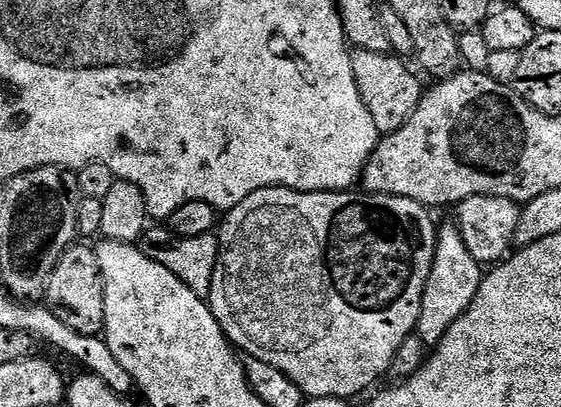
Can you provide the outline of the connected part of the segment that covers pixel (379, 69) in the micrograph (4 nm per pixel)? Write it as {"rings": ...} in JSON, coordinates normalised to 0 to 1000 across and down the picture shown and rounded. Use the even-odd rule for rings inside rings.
{"rings":[[[633,123],[626,135],[629,187],[636,197],[643,246],[651,246],[651,265],[658,265],[658,285],[665,285],[665,305],[672,305],[683,334],[708,327],[733,292],[758,229],[758,211],[747,204],[749,184],[740,184],[718,152],[724,150],[702,130]]]}

